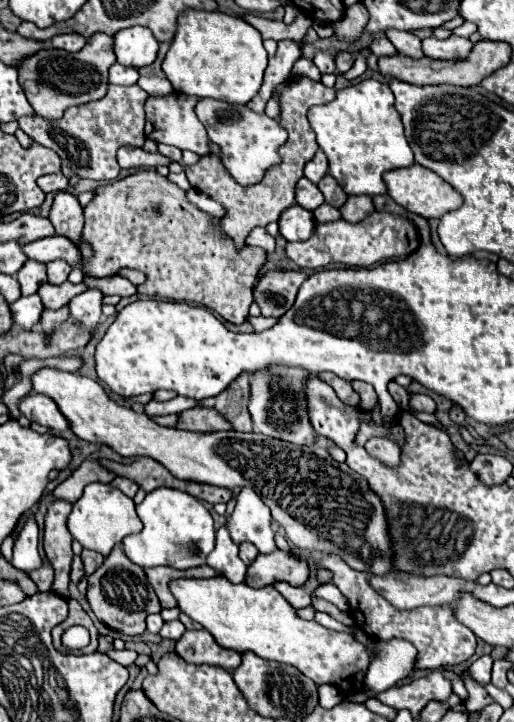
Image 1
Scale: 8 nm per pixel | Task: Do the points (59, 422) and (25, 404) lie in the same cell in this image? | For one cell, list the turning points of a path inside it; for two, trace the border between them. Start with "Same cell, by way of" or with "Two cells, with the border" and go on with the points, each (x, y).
Same cell, by way of (38, 406)

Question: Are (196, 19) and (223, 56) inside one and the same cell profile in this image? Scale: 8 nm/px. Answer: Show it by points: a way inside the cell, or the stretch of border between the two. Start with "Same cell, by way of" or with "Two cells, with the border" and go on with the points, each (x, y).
Same cell, by way of (217, 34)

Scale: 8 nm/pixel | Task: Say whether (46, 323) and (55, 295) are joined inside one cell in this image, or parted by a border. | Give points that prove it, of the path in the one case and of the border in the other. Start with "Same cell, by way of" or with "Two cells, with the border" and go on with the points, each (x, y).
Two cells, with the border (45, 309), (59, 310), (60, 308), (63, 308), (65, 305), (68, 305)

